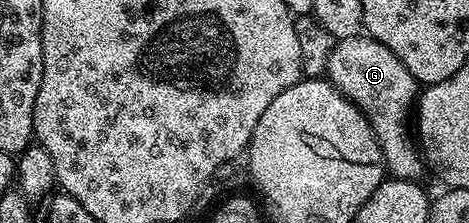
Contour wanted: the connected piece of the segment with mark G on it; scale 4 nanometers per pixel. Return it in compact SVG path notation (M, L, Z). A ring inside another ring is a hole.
M356 36L336 41L328 56L325 74L330 85L336 86L367 118L383 153L386 173L392 178L422 179L425 163L416 143L407 139L409 115L417 98L417 83L409 68L405 68L385 44Z

